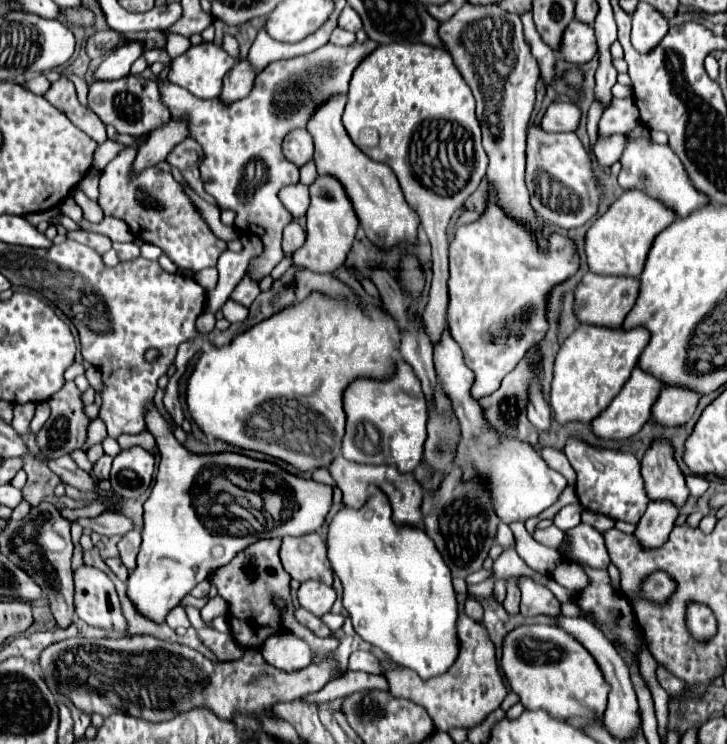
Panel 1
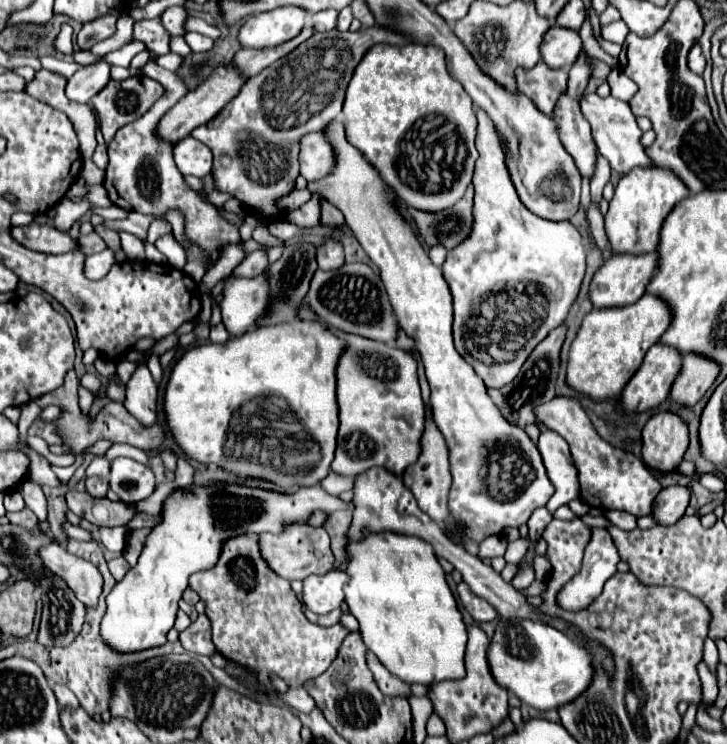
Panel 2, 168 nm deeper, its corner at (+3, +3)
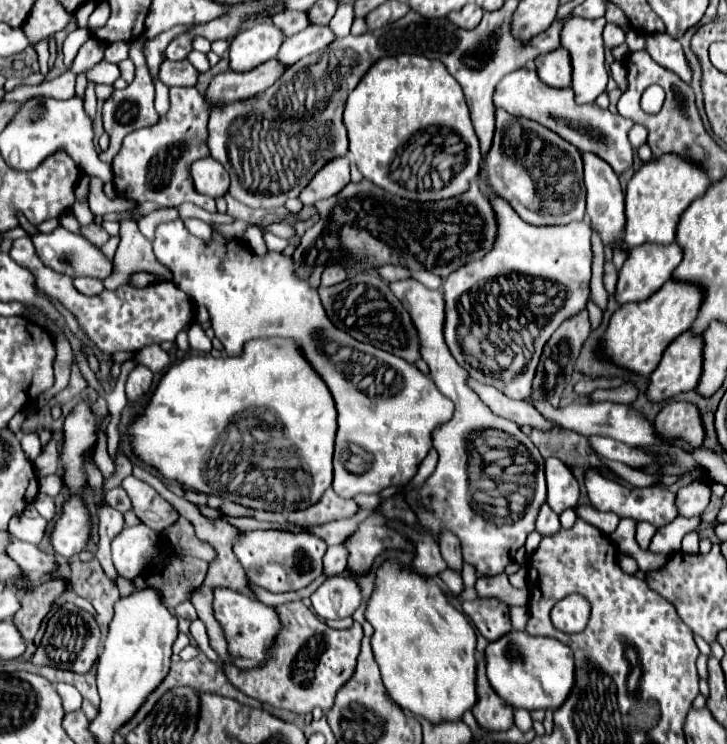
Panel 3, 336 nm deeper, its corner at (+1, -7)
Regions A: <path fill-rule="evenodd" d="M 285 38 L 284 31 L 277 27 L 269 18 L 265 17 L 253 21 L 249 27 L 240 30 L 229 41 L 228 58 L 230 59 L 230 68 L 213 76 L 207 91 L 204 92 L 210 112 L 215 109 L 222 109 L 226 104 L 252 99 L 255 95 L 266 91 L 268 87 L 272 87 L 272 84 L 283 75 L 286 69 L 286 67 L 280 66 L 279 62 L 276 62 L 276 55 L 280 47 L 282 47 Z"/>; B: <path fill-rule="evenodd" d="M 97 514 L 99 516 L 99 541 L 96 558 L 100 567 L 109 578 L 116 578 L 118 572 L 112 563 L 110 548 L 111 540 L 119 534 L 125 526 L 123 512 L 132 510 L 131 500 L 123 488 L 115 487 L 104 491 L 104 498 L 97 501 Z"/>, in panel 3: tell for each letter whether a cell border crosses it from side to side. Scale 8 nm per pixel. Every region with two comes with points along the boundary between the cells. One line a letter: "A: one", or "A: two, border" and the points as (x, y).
A: two, border (275, 58), (269, 58), (249, 70), (238, 71), (229, 68)
B: two, border (103, 498), (112, 506), (121, 514)

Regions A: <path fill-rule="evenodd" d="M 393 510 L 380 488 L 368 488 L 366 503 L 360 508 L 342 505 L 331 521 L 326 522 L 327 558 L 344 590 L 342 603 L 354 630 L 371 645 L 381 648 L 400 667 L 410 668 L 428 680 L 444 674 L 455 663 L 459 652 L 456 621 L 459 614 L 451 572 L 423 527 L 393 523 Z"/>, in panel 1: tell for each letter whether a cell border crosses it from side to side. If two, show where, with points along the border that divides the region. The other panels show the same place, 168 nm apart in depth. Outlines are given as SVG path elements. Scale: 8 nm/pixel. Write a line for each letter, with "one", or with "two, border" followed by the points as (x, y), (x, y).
A: one

